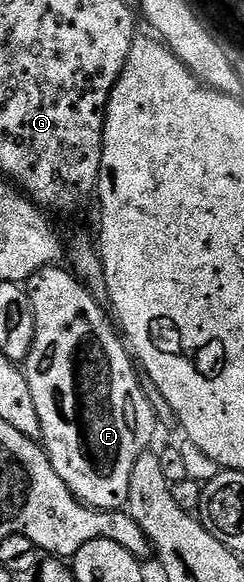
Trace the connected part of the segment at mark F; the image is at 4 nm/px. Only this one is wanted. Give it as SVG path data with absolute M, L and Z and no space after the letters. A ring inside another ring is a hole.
M57 264L47 265L40 272L33 273L28 282L28 292L32 299L32 311L36 315L36 335L32 343L32 351L24 362L24 372L28 379L28 387L32 390L32 399L36 402L36 413L40 415L40 423L42 424L40 441L46 450L46 454L50 457L50 462L56 471L56 475L60 475L60 479L64 479L64 483L68 483L68 487L80 501L83 501L85 505L92 506L94 509L116 509L122 511L128 505L132 471L135 470L138 460L153 446L150 444L154 441L154 432L160 428L158 414L155 413L152 403L142 386L139 366L136 364L123 334L116 328L111 314L104 308L103 302L97 301L90 294L90 290L74 276L69 268L58 268Z

